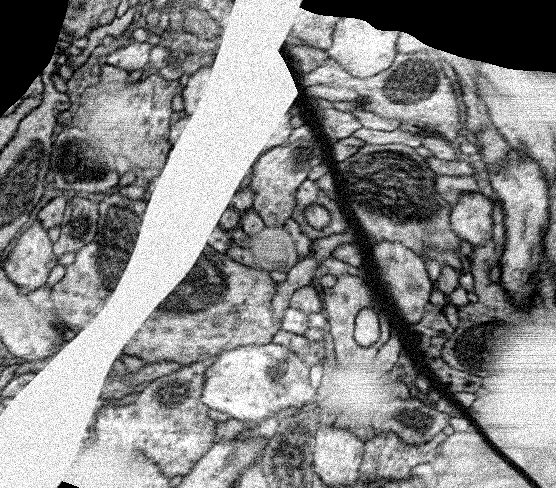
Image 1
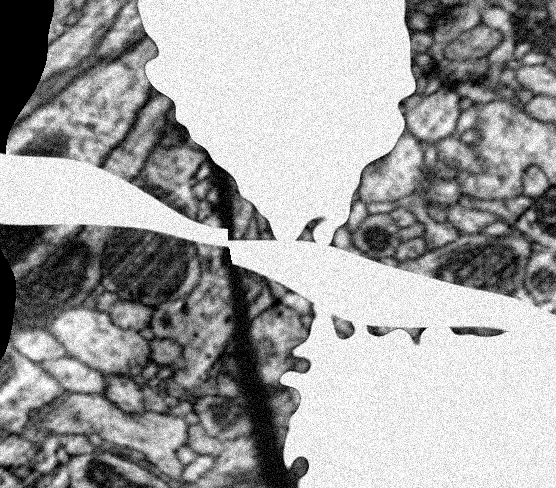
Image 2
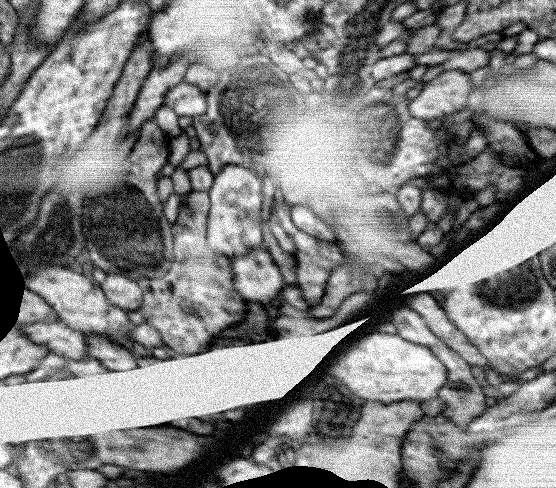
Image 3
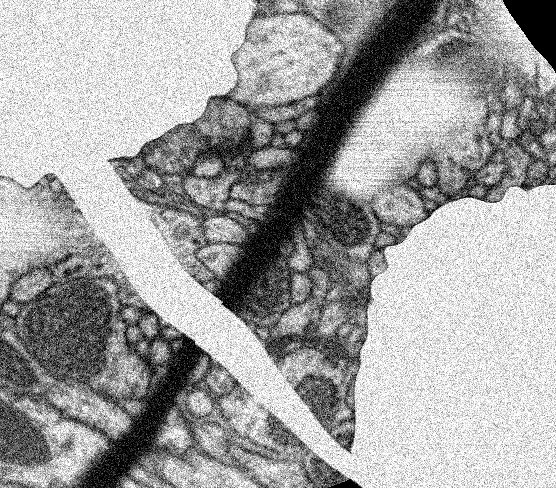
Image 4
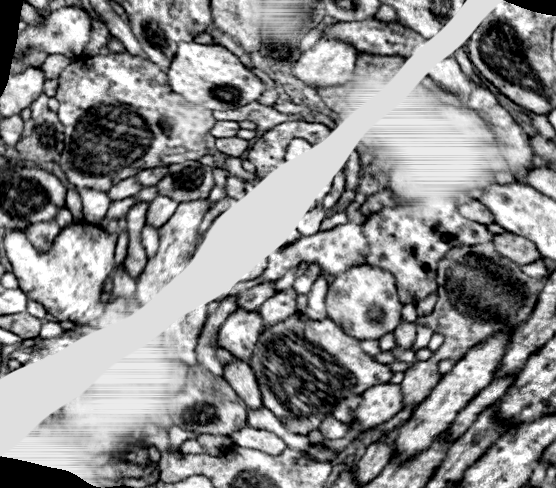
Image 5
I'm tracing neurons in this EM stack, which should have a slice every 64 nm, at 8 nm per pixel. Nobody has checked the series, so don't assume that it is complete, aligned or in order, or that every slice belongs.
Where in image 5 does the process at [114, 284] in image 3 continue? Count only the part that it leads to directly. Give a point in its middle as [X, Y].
[522, 250]

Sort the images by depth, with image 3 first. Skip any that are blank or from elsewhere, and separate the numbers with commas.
3, 4, 2, 1, 5

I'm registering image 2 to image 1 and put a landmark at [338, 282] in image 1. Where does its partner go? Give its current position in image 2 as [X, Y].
[301, 320]

